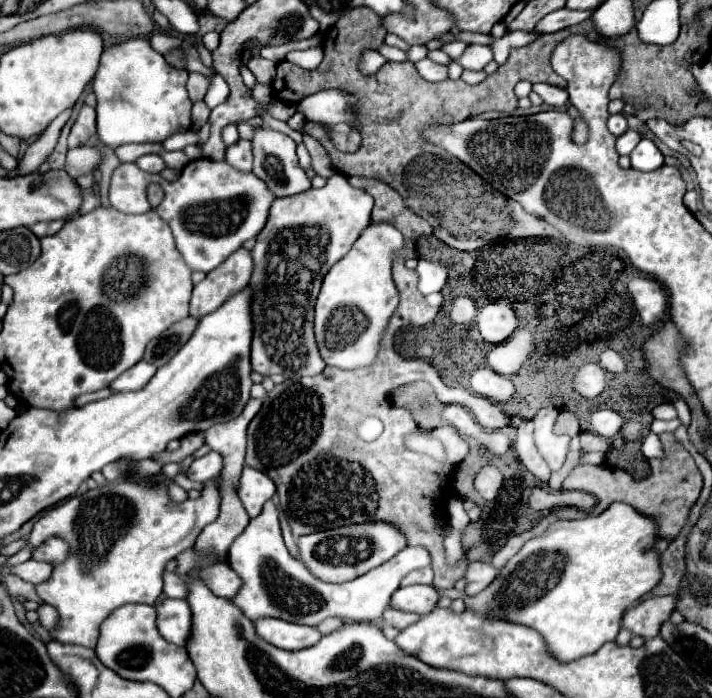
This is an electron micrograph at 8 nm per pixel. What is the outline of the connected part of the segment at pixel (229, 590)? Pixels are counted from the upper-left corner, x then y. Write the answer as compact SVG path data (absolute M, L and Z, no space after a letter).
M217 564L217 566L211 566L211 570L203 570L201 576L205 578L205 582L209 582L211 590L217 594L217 596L227 596L231 598L233 594L239 592L239 586L243 586L241 578L227 566L227 564Z

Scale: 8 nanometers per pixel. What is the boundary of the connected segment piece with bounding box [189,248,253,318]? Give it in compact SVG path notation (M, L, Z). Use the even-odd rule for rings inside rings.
M239 248L239 252L231 254L223 264L207 272L205 280L195 284L189 314L201 318L217 310L229 296L233 296L237 290L247 286L251 270L253 270L253 260L249 250Z

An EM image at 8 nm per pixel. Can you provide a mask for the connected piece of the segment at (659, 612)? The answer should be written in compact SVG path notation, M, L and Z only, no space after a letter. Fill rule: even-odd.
M675 596L665 598L647 598L639 602L635 608L625 612L623 616L623 628L627 628L631 634L641 636L645 640L655 638L659 634L661 624L671 616L675 610Z

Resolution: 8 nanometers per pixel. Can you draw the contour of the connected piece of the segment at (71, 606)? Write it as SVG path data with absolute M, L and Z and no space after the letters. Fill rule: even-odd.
M117 480L113 484L87 490L81 496L71 496L67 502L51 508L43 518L35 522L28 537L30 547L39 546L44 538L51 536L59 536L69 544L69 556L65 558L65 562L53 568L49 580L35 586L37 596L59 612L57 626L49 630L51 638L63 644L95 648L99 638L99 626L113 610L121 608L123 604L155 604L163 592L161 572L165 570L165 564L173 560L179 552L195 544L195 538L201 534L203 526L211 524L219 516L221 500L223 496L219 494L215 482L207 482L197 500L173 504L161 486Z

